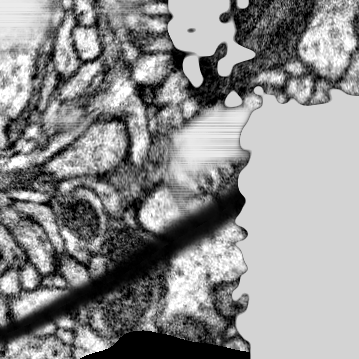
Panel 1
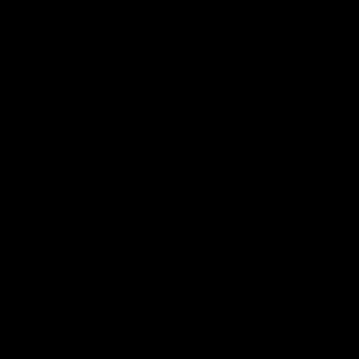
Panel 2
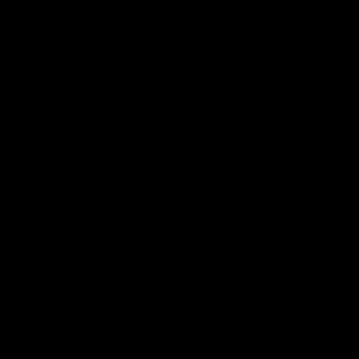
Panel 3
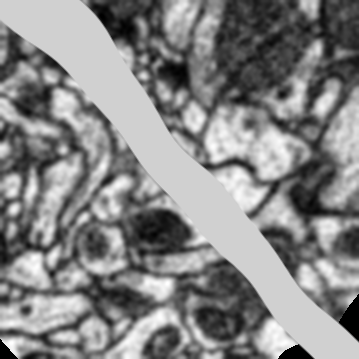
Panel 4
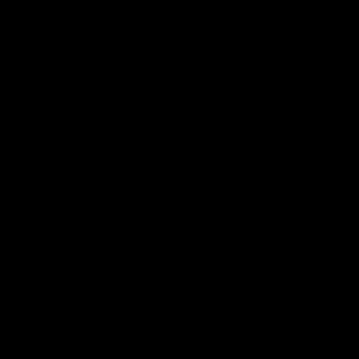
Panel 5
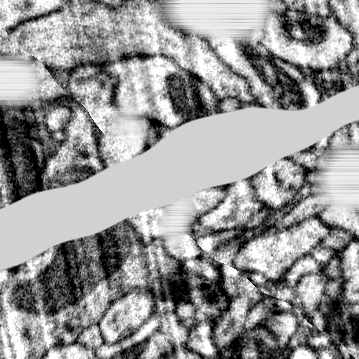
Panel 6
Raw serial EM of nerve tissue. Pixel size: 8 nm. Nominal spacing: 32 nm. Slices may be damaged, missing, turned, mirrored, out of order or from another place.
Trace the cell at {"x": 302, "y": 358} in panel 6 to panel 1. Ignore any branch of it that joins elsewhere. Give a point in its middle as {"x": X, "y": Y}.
{"x": 88, "y": 43}

